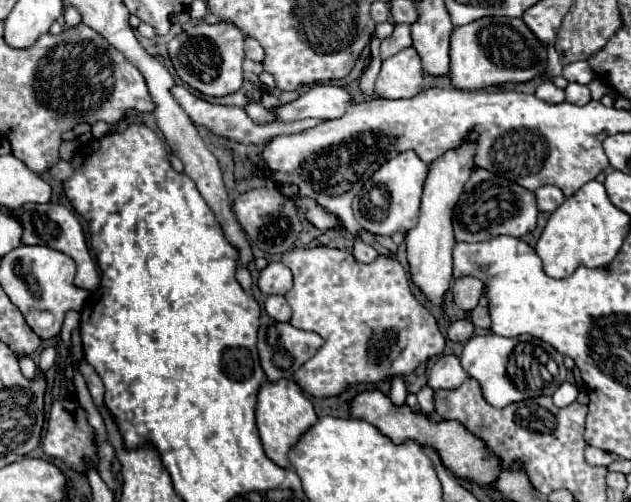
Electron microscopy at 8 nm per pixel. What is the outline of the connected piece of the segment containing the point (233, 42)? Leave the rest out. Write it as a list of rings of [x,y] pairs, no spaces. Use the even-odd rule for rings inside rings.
[[[231,22],[195,24],[169,42],[169,56],[179,78],[205,96],[227,96],[237,92],[243,84],[243,34]]]

